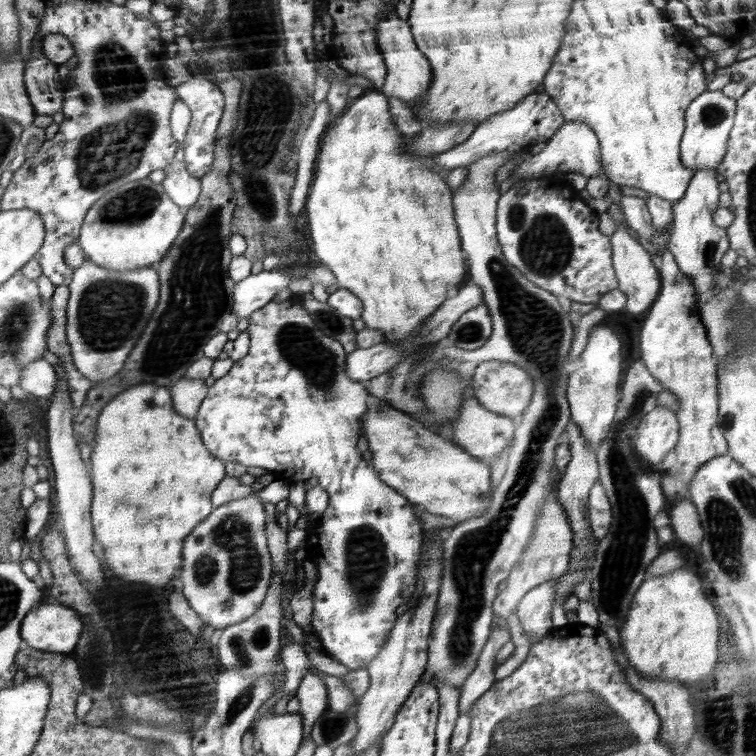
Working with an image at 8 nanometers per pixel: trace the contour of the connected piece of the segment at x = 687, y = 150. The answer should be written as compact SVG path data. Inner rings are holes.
M706 88L685 110L685 132L681 138L681 162L688 170L694 172L709 168L715 170L721 164L728 149L729 132L733 127L734 115L736 112L736 100L724 96L720 90Z

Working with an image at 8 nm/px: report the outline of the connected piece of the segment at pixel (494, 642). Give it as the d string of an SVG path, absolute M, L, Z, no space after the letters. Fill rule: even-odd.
M494 627L489 641L481 650L480 660L468 680L462 684L459 696L459 712L471 710L473 704L485 692L488 692L495 683L495 658L498 651L511 640L510 631L504 631L502 628Z

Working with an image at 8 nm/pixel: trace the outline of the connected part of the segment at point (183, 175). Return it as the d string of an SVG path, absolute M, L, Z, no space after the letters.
M175 160L163 169L165 177L161 182L162 186L169 193L169 197L188 212L201 193L201 179L192 176L184 162Z

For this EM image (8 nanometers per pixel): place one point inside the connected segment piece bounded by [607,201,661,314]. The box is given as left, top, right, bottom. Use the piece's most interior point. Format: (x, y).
(639, 278)

